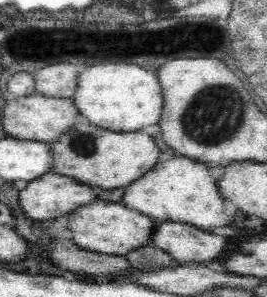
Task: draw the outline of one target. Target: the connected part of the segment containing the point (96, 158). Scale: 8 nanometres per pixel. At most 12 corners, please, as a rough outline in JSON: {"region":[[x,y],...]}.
{"region":[[81,119],[48,144],[52,172],[127,188],[161,161],[149,133]]}

